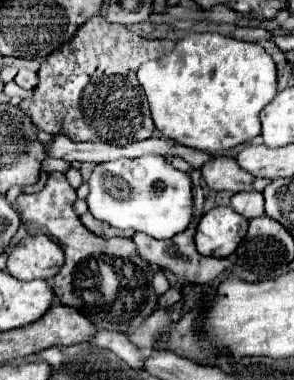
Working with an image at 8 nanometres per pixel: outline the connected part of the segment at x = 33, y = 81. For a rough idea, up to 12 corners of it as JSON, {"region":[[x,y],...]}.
{"region":[[20,69],[16,83],[22,89],[34,89],[38,75],[30,69]]}

